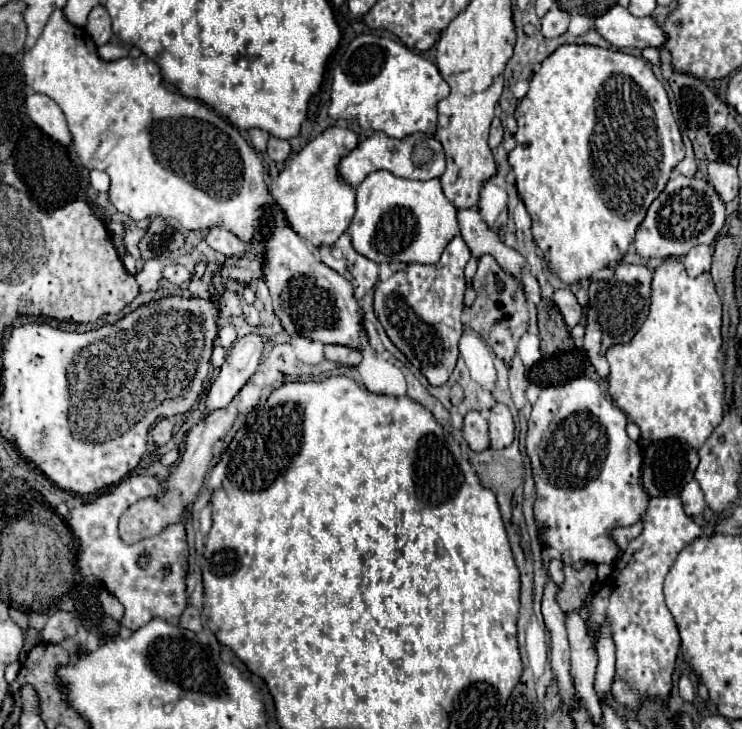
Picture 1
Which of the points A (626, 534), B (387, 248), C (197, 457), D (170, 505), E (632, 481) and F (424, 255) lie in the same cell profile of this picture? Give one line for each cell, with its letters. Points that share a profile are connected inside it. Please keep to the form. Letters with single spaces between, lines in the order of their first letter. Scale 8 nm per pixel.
A
B F
C D
E

